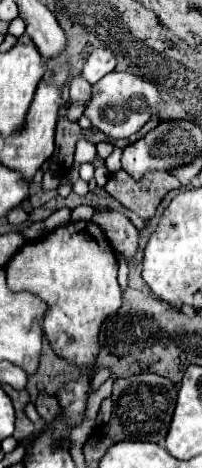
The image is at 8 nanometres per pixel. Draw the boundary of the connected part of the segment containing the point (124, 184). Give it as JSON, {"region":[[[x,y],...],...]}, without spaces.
{"region":[[[123,169],[113,173],[105,185],[107,193],[111,193],[117,201],[121,201],[127,209],[135,211],[143,219],[153,217],[163,195],[179,187],[179,179],[165,171],[151,171],[151,175],[147,175],[143,181],[135,181]]]}

